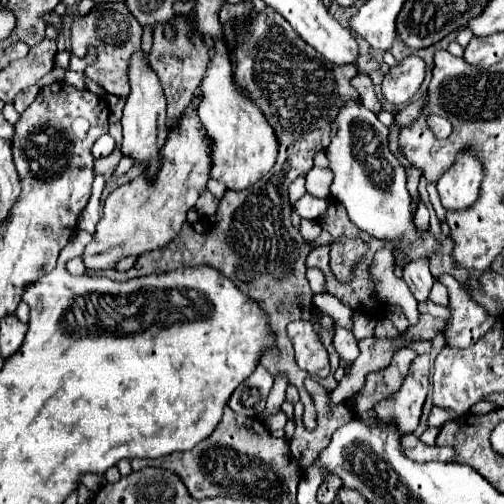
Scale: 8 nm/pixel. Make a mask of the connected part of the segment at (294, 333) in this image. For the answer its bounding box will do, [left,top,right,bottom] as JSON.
[287,321,329,377]

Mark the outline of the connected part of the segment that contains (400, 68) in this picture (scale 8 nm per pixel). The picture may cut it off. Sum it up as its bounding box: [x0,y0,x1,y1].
[381,55,425,107]

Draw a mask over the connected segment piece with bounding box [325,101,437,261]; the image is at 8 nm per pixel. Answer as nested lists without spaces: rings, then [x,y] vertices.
[[[345,101],[331,121],[331,143],[325,151],[329,169],[335,173],[331,195],[347,209],[349,219],[373,237],[397,241],[395,251],[409,251],[411,261],[429,257],[437,241],[427,233],[417,233],[405,187],[405,169],[389,151],[389,129],[361,101]]]

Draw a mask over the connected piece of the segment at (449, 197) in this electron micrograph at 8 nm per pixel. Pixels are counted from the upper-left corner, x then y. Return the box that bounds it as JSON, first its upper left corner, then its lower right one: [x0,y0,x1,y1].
[437,151,483,211]

